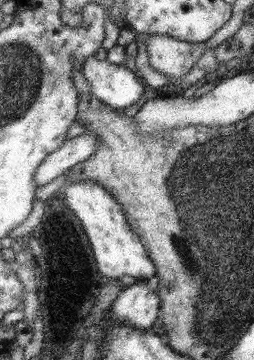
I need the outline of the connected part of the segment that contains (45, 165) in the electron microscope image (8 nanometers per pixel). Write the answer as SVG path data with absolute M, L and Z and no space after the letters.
M82 132L80 135L66 139L58 149L48 154L46 159L34 170L34 183L46 185L52 179L66 173L74 164L86 160L98 148L98 139L92 133Z

